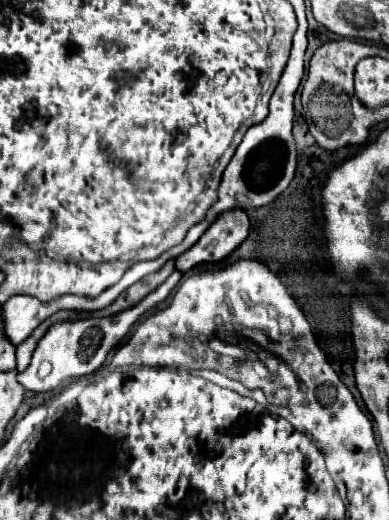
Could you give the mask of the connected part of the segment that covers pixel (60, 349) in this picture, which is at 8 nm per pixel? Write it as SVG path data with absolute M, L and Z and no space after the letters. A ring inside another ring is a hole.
M175 270L157 290L153 290L151 294L147 294L139 304L115 314L115 316L103 316L103 318L79 318L79 320L65 320L65 322L55 322L47 332L45 336L39 340L35 352L33 352L33 360L29 364L29 368L25 372L21 372L17 376L17 380L27 388L27 390L33 390L33 392L47 392L47 390L53 390L57 388L65 378L73 378L73 376L85 376L85 374L91 374L95 370L99 370L109 354L109 350L113 350L123 338L125 334L131 330L131 326L147 312L151 310L153 306L157 306L159 302L163 302L169 292L177 286L177 282L181 280L181 272ZM43 360L49 360L53 364L53 370L49 376L45 378L39 378L39 366Z

